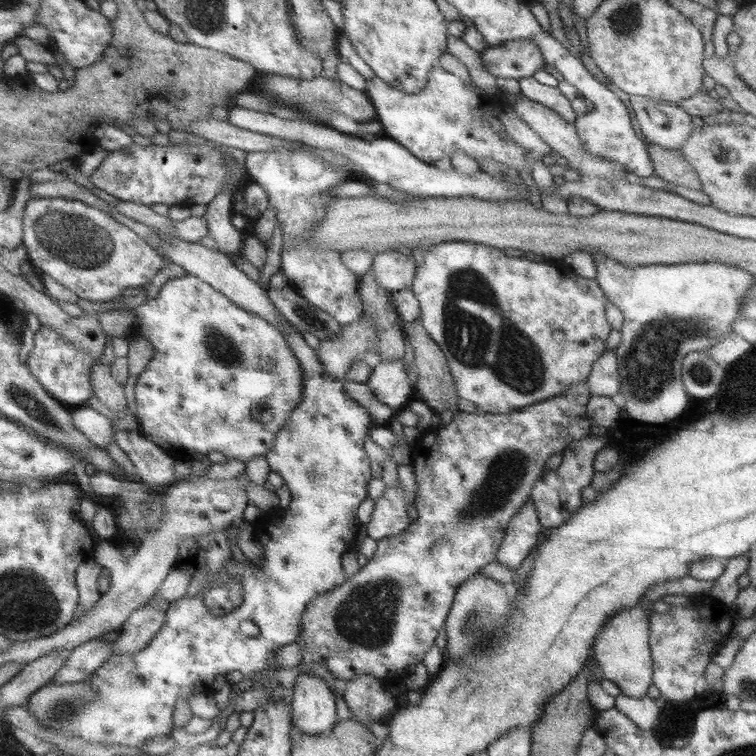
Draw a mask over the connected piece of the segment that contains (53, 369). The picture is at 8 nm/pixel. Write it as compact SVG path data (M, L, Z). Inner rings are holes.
M44 325L35 334L34 350L25 363L29 366L30 374L48 392L48 395L71 408L83 406L94 397L94 390L90 384L90 371L95 365L92 358L80 352L78 348L74 348L72 344L66 344L66 340L58 336L58 332L52 332Z

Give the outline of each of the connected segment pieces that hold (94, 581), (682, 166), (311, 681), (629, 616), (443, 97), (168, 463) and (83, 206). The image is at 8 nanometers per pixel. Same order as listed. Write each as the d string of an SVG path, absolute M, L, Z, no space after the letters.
M92 559L81 562L77 568L75 581L79 591L79 604L85 611L90 610L96 601L102 598L98 588L102 570L103 567Z
M646 137L644 142L652 159L655 174L662 180L670 184L702 190L703 184L695 168L683 158L683 152L680 149L662 148Z
M300 673L293 693L293 725L308 736L332 732L339 718L336 713L336 695L326 685L326 681L314 674Z
M638 603L623 611L616 611L604 623L595 638L593 657L604 672L603 678L614 681L626 696L646 696L653 682L650 633L649 615Z
M340 34L337 50L341 58L345 57L350 61L350 64L366 79L365 93L372 99L374 110L376 110L376 118L384 127L387 136L407 148L416 158L433 164L440 158L444 158L444 156L451 157L453 152L461 150L461 152L465 152L472 158L477 158L477 160L493 158L496 162L501 162L510 168L515 168L517 171L521 166L525 166L525 168L529 168L531 177L539 187L542 208L552 214L566 214L569 212L567 200L556 191L553 191L555 190L555 183L548 165L544 164L542 159L536 160L531 157L522 145L515 143L514 139L508 138L506 127L500 118L496 116L497 110L504 112L504 110L512 108L505 94L487 94L474 81L471 80L471 83L466 83L460 76L446 71L440 64L437 64L429 73L427 83L421 91L408 94L378 78L372 67L355 51L353 42L348 36Z
M116 431L115 440L137 468L138 476L145 486L161 488L173 480L175 458L150 442L142 432Z
M35 197L30 198L26 203L25 212L23 216L23 245L27 248L27 254L29 256L28 262L31 262L35 270L48 275L48 278L56 279L60 284L63 284L66 288L75 292L79 298L84 298L92 302L106 302L112 301L116 297L120 297L122 290L126 288L136 288L143 285L147 286L152 279L158 274L158 271L166 266L166 259L152 248L138 233L134 232L130 227L125 224L119 223L110 214L105 213L103 210L94 208L89 204L83 203L81 200L70 198L42 198Z

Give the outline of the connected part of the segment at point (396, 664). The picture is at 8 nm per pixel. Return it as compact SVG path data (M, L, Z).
M582 380L560 396L519 411L501 415L461 411L448 425L424 431L411 448L418 518L412 519L400 534L380 540L369 562L332 592L308 601L296 639L303 650L302 661L324 666L343 685L359 674L388 678L388 682L398 682L407 676L410 667L422 661L443 630L460 584L497 558L509 522L530 498L548 459L562 453L573 440L590 434L593 425L587 411L590 398L588 382Z

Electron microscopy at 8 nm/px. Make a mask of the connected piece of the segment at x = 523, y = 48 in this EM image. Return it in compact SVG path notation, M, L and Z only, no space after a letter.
M530 39L507 41L500 46L487 47L482 58L495 77L503 76L518 80L533 76L546 65L540 47Z

